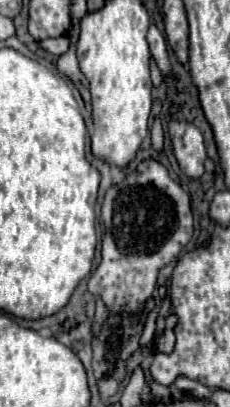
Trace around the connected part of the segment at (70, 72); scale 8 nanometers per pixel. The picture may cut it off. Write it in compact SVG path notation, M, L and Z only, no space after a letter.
M73 48L59 56L59 60L57 60L57 70L59 70L61 74L65 74L65 76L75 84L77 90L81 90L81 96L83 96L85 104L89 104L89 102L91 102L91 98L89 98L89 82L87 82L87 78L83 76L83 72L79 70L79 64L77 64L75 50L73 50Z

